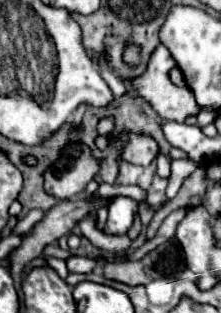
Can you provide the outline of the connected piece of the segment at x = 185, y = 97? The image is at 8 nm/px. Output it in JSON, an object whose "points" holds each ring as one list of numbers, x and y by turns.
{"points":[[159,45,151,53,147,69,127,83,159,113,159,117,185,121,185,117,197,115,197,103,193,103,193,93,187,87,177,87,169,81,171,67,177,67,177,63,173,63,169,49]]}

